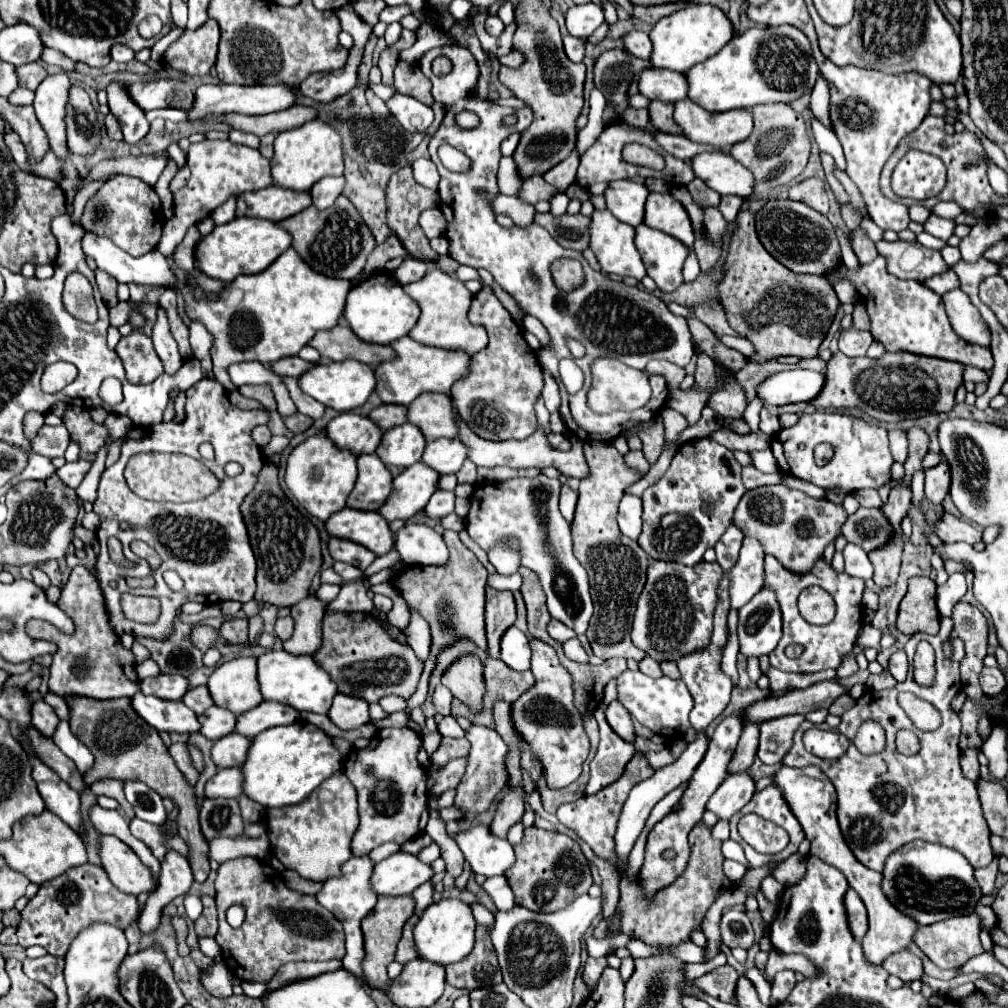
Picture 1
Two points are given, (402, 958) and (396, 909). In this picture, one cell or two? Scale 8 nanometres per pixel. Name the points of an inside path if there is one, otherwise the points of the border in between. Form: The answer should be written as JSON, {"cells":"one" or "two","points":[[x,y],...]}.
{"cells":"two","points":[[394,961],[396,947],[399,943],[399,940],[401,939],[403,926],[405,925],[405,922],[407,922],[407,920],[414,913]]}

